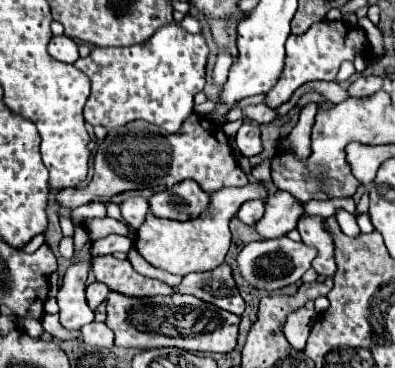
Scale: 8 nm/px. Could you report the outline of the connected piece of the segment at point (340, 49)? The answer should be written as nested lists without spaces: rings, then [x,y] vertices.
[[[320,21],[314,23],[304,35],[290,35],[286,41],[286,63],[284,73],[278,77],[276,85],[266,93],[266,105],[278,109],[282,103],[290,101],[294,91],[310,81],[334,81],[340,65],[344,61],[354,61],[358,55],[370,55],[370,41],[366,31],[358,25],[346,21]]]

